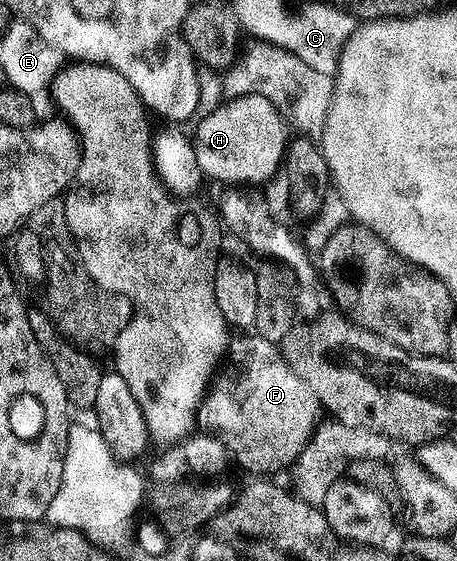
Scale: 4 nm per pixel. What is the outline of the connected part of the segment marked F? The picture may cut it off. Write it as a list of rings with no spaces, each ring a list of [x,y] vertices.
[[[253,332],[238,337],[231,341],[228,351],[229,361],[232,360],[237,365],[235,378],[230,374],[222,376],[220,374],[213,381],[198,408],[197,423],[206,422],[204,430],[217,433],[233,459],[244,469],[252,472],[251,475],[274,476],[272,474],[277,470],[285,471],[301,457],[303,450],[309,446],[311,438],[314,437],[324,411],[312,388],[308,388],[308,384],[304,384],[304,380],[300,380],[300,376],[296,376],[292,368],[288,368],[288,364],[282,359],[279,343]]]

